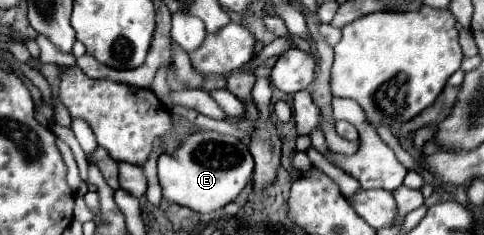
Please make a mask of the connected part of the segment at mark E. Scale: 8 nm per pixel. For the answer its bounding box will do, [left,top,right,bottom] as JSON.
[157,130,253,214]

